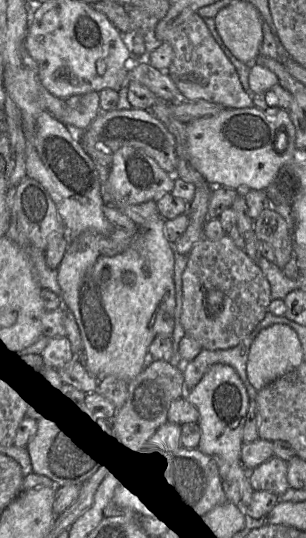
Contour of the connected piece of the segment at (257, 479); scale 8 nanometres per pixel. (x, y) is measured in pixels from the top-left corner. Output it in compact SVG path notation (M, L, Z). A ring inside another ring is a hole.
M277 456L249 471L249 480L254 491L268 491L283 495L290 487L287 480L287 462Z

